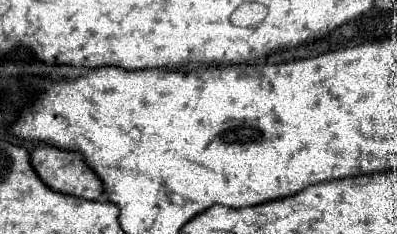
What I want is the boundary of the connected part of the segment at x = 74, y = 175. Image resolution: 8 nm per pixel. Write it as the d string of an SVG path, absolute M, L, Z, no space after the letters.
M39 145L31 153L31 163L43 183L59 193L91 201L103 197L101 179L75 151L65 151L53 145Z

